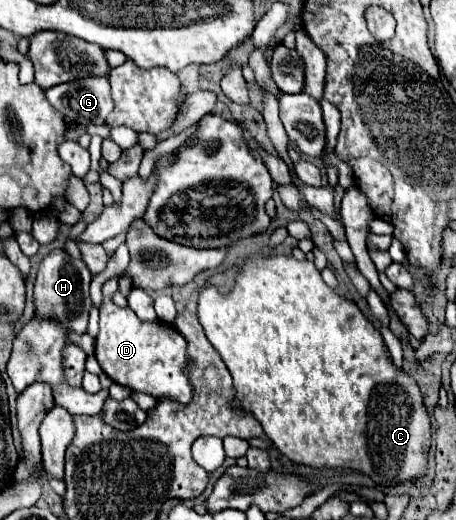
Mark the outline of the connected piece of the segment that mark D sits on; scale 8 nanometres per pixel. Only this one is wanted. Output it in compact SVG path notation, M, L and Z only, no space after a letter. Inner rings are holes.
M118 277L108 279L102 285L100 305L100 331L96 335L96 359L102 371L114 381L132 391L148 393L156 399L172 399L180 405L192 401L192 383L186 375L188 367L188 343L186 339L164 321L140 321L132 309L120 309L112 303L112 295L118 289Z

